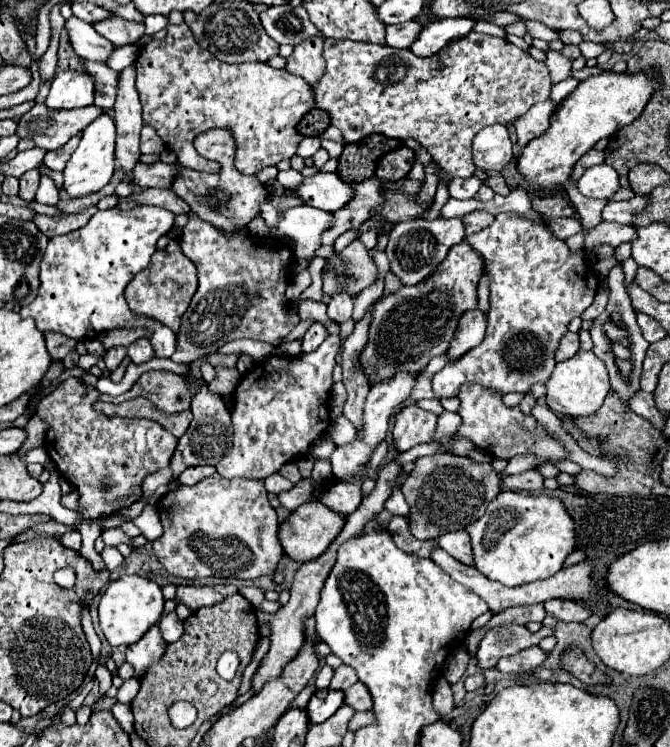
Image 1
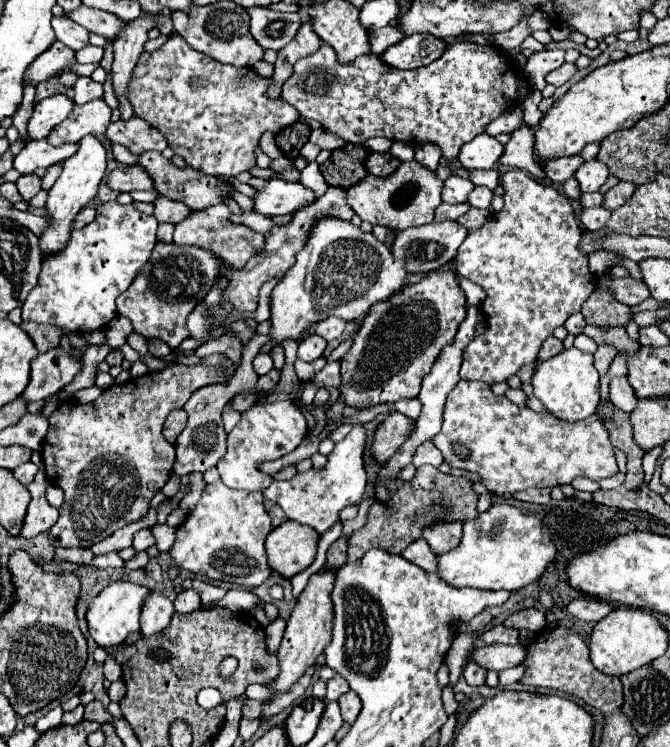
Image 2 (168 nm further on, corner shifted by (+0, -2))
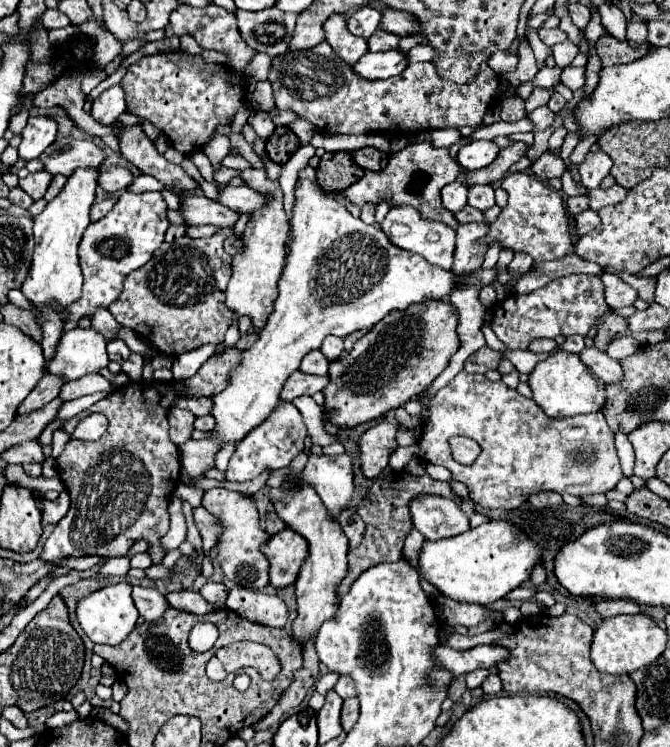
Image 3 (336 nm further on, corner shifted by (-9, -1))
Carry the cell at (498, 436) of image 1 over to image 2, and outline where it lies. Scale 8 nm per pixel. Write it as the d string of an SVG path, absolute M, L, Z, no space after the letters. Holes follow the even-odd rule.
M459 380L447 394L443 428L431 442L441 450L445 464L477 472L487 490L497 496L515 494L531 486L563 486L571 484L577 476L599 482L619 472L609 432L595 414L579 422L557 420L527 406L517 406L505 396L495 396L485 382ZM453 442L467 444L471 456L457 458L451 450Z

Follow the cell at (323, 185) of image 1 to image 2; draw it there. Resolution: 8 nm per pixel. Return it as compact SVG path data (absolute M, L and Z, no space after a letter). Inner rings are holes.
M269 180L253 196L253 210L263 216L291 214L313 202L313 190L303 184L289 184L285 180Z

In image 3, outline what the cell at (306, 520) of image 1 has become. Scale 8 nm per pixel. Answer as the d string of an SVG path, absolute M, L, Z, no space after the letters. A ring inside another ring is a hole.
M286 527L284 531L272 535L264 543L262 551L270 561L270 585L288 587L296 583L298 571L308 555L308 545L302 535Z

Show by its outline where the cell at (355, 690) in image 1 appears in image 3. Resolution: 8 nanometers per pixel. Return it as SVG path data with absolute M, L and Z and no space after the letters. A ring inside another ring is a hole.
M352 697L352 699L346 699L342 707L342 729L350 731L356 721L358 721L358 699Z

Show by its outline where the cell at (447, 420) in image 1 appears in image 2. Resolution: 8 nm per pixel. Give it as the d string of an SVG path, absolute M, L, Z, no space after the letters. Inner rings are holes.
M427 440L425 444L421 444L421 446L417 448L415 456L413 456L413 464L415 464L415 468L425 466L425 464L431 464L431 466L439 468L441 462L443 462L443 460L441 460L441 452L437 452L437 448L433 446L431 440Z

